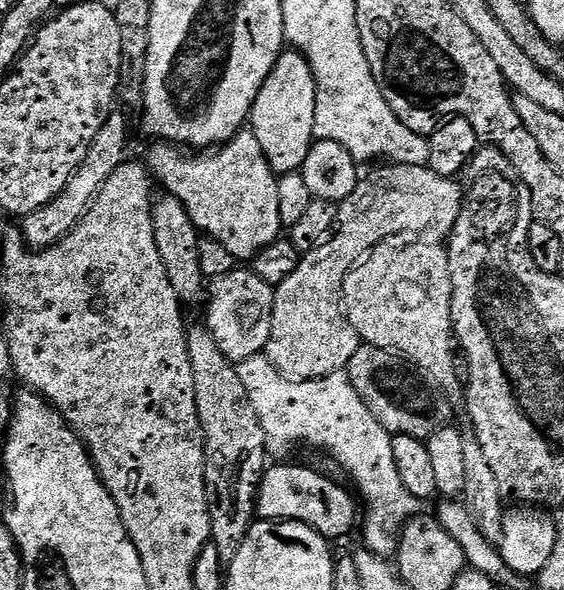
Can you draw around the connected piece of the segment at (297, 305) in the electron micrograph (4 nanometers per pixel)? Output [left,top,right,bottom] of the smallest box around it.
[266,163,466,380]

